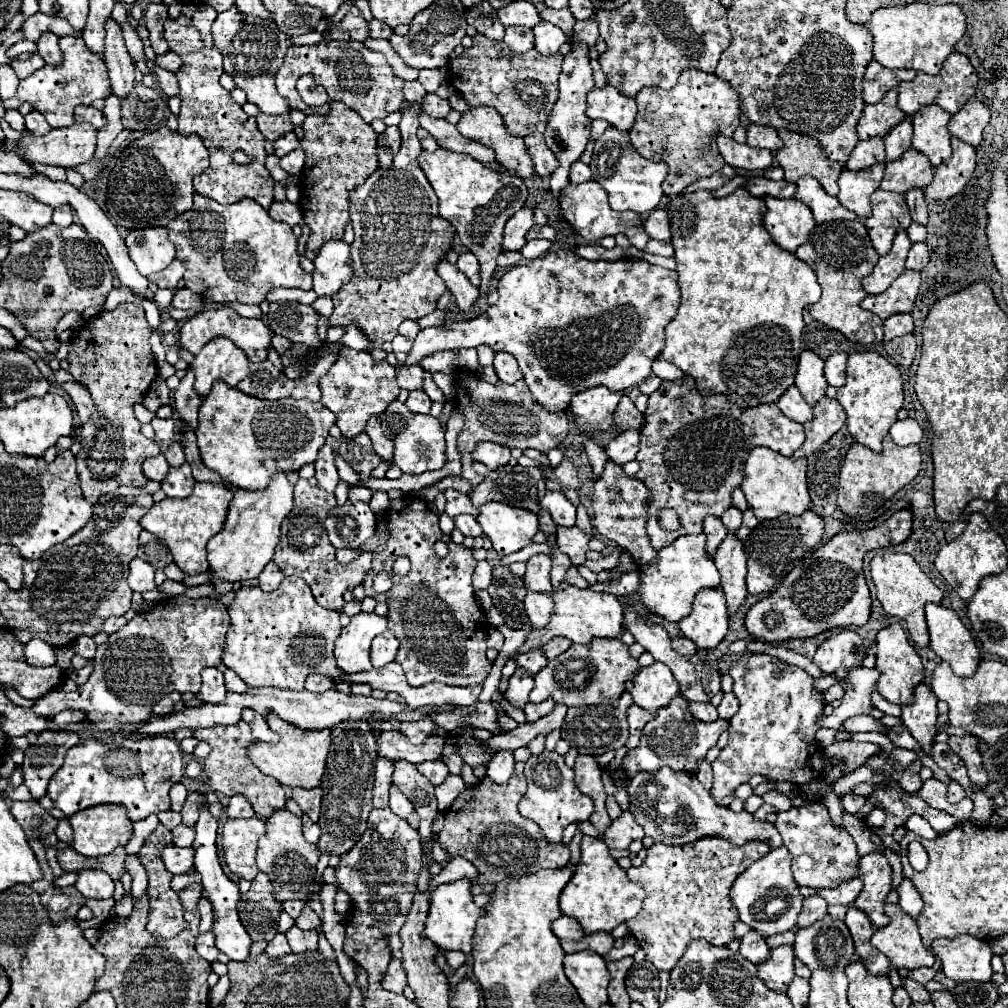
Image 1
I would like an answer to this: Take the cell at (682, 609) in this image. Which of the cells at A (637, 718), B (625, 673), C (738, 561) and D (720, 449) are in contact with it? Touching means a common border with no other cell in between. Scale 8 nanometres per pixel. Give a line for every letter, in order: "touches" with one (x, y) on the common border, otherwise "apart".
A: apart
B: apart
C: touches (717, 569)
D: touches (680, 536)

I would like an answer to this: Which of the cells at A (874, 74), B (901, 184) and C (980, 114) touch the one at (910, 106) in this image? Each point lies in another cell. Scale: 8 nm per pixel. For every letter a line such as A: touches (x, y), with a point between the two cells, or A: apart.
A: touches (908, 80)
B: apart
C: touches (963, 106)

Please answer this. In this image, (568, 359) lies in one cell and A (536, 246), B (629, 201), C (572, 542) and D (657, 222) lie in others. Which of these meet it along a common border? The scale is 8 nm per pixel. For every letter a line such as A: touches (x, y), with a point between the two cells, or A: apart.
A: touches (538, 256)
B: apart
C: apart
D: apart

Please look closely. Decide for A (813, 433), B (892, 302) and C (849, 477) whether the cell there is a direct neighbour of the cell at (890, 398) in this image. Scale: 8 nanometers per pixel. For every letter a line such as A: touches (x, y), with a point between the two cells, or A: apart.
A: touches (843, 410)
B: apart
C: touches (871, 448)

